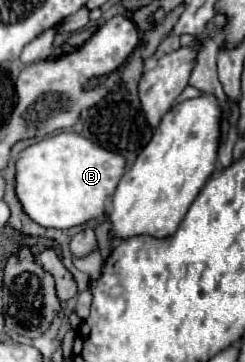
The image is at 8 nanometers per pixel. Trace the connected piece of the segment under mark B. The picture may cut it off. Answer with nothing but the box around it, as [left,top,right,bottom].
[16,133,124,229]

